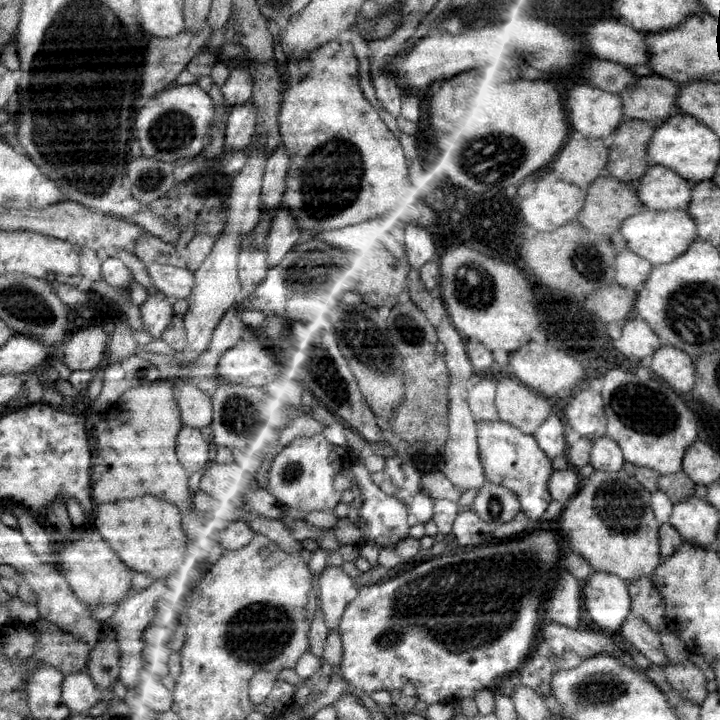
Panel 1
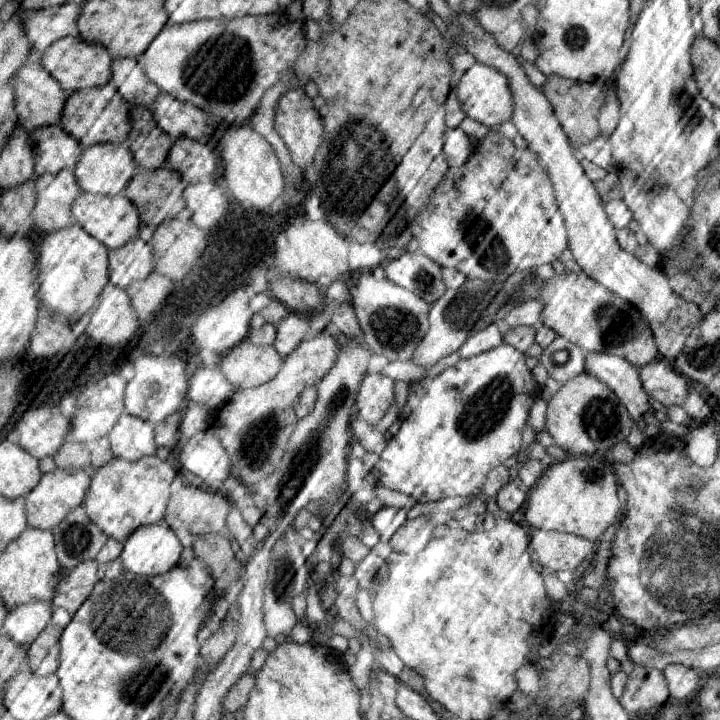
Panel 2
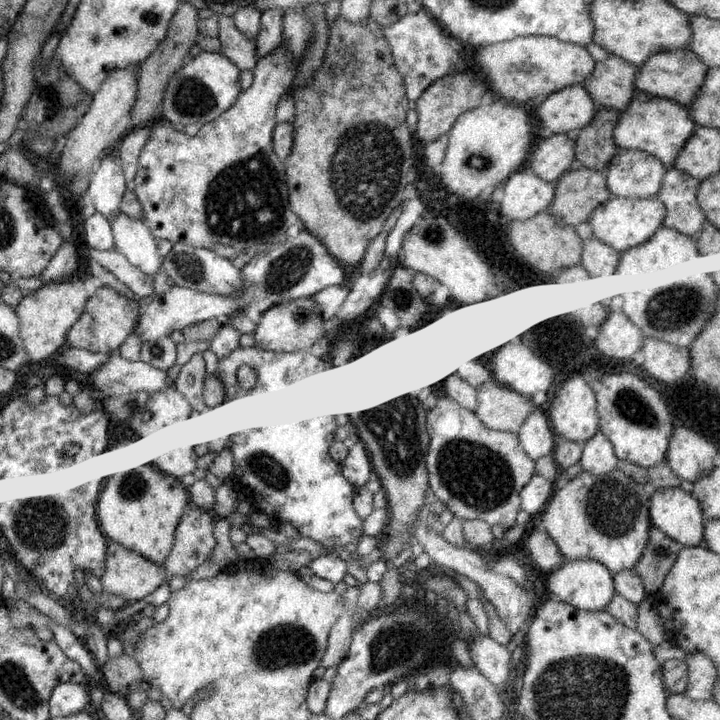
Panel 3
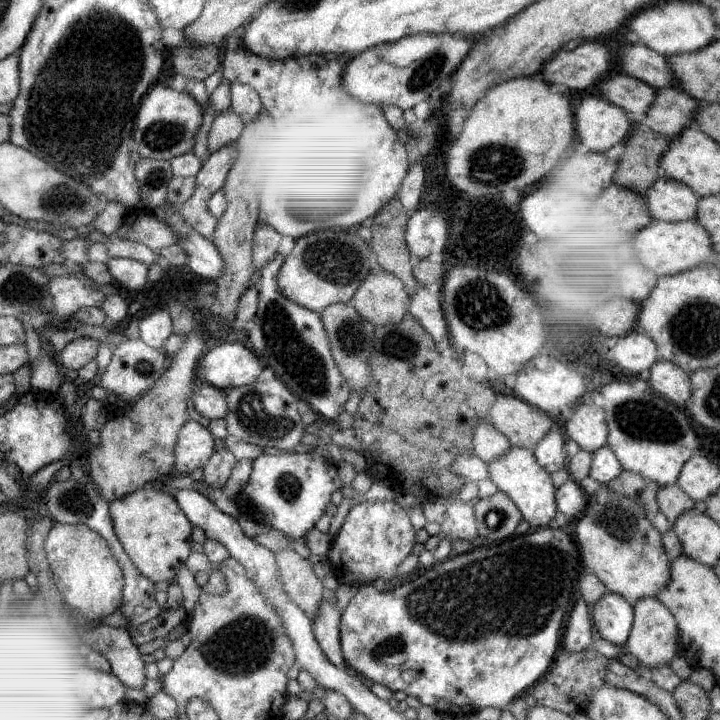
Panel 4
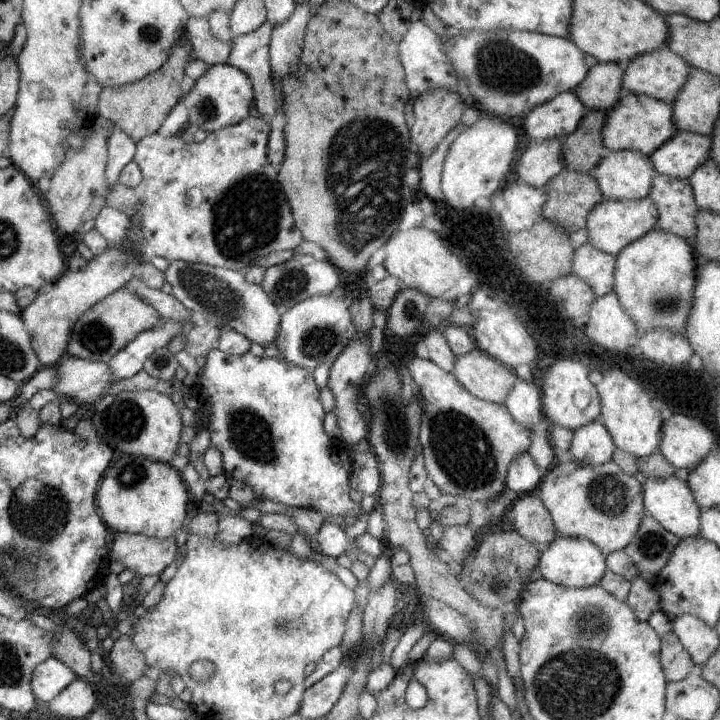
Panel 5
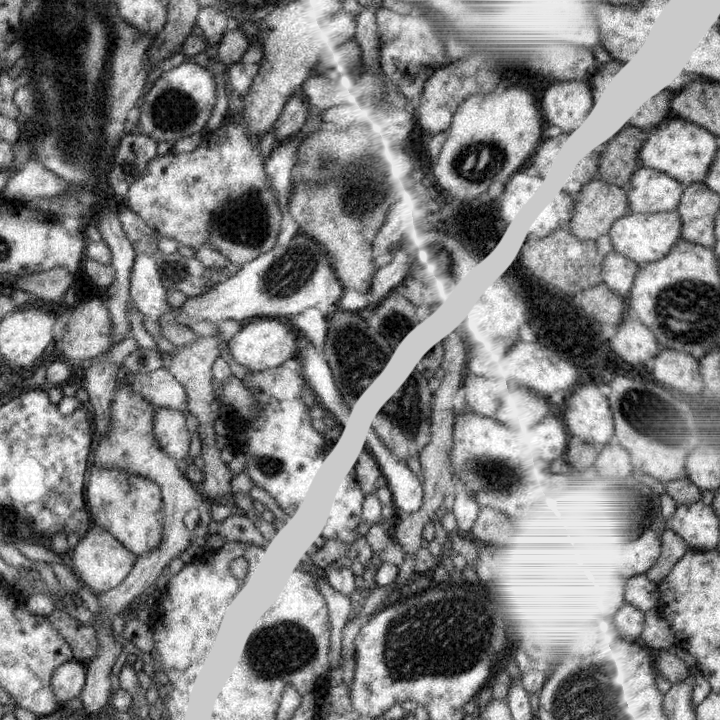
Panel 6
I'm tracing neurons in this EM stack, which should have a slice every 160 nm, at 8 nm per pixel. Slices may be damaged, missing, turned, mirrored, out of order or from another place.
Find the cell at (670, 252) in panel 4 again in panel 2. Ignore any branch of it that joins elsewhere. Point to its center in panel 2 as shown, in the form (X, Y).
(113, 219)

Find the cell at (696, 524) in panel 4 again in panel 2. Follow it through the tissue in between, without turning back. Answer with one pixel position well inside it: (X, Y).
(58, 492)

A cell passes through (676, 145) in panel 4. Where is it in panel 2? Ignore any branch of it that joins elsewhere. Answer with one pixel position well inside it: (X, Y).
(97, 115)

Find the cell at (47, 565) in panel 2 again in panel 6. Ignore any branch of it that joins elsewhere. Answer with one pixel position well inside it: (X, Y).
(704, 598)

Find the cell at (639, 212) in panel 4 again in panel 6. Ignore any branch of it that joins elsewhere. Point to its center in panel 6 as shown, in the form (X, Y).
(598, 205)

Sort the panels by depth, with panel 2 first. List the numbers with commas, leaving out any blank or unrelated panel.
2, 5, 3, 6, 1, 4

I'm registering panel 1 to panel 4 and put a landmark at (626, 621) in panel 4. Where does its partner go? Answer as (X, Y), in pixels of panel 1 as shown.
(630, 614)

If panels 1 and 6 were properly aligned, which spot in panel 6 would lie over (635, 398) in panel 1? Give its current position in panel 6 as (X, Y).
(645, 411)

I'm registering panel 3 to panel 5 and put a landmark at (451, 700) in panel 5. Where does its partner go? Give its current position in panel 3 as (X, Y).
(453, 706)

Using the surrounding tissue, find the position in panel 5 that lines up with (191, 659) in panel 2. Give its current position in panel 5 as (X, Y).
(528, 659)

